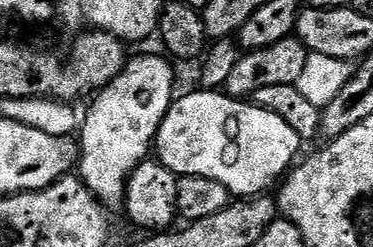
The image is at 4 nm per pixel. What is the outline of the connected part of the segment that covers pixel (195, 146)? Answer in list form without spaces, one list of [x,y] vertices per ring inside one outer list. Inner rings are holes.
[[[198,88],[195,94],[186,94],[171,102],[170,111],[158,129],[156,158],[162,165],[179,176],[208,176],[228,188],[239,199],[253,198],[267,193],[274,181],[277,183],[295,165],[298,149],[304,146],[302,138],[284,124],[276,112],[268,112],[246,100],[231,98],[225,92]]]

